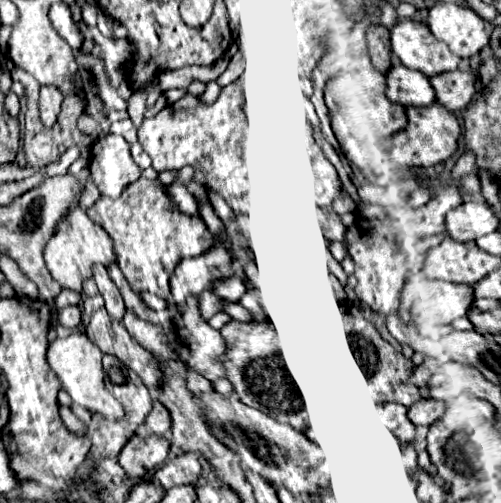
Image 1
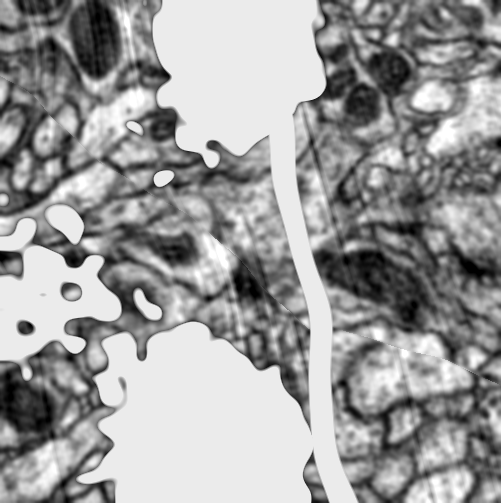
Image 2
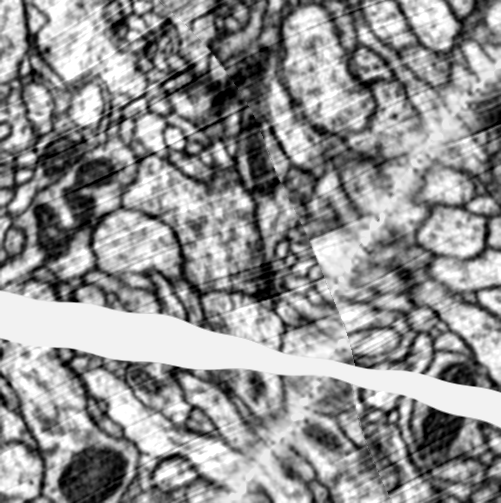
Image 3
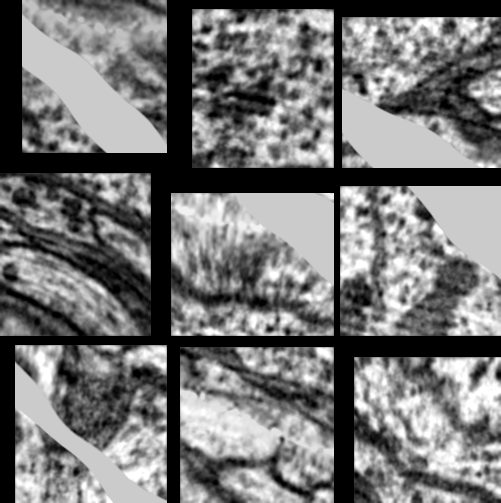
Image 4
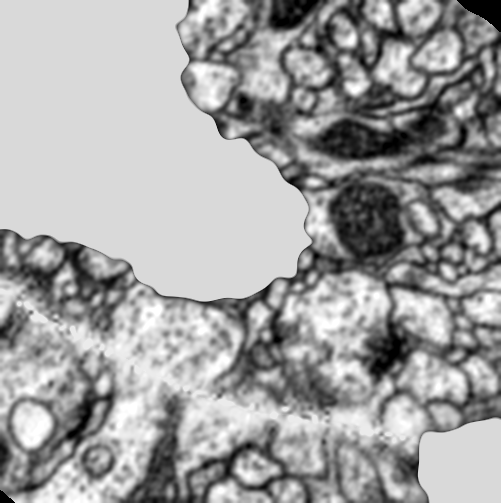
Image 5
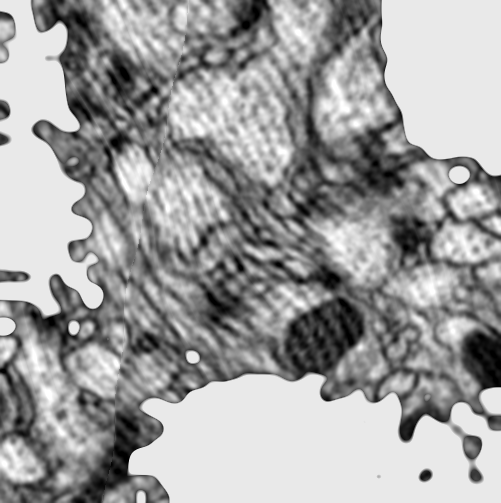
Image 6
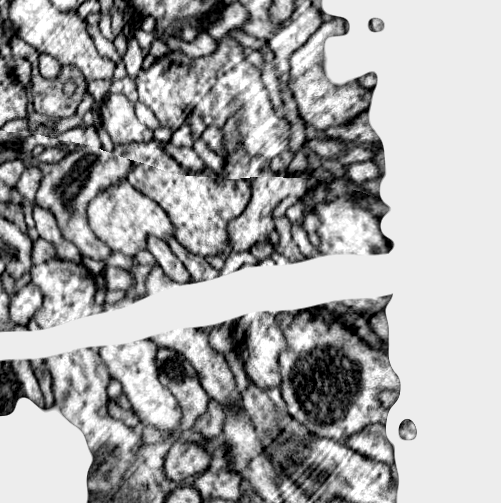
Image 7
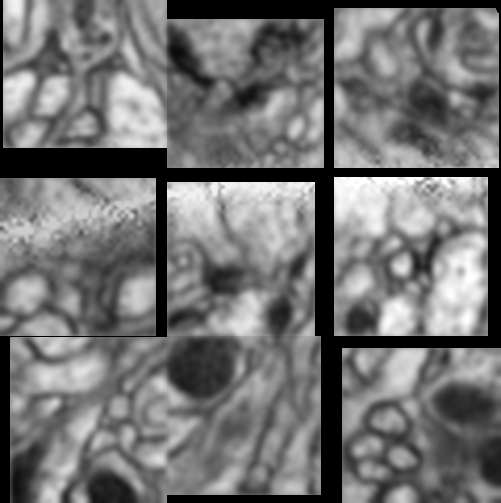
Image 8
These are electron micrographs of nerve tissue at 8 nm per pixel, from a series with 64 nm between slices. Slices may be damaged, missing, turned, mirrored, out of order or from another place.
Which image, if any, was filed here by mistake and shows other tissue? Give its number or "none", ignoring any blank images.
4

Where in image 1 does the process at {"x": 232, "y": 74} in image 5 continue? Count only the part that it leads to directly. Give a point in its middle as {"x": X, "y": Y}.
{"x": 80, "y": 365}

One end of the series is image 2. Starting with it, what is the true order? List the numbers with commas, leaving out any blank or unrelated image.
2, 3, 8, 7, 1, 6, 5

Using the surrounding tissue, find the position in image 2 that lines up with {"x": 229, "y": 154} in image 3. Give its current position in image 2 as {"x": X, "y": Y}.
{"x": 356, "y": 231}

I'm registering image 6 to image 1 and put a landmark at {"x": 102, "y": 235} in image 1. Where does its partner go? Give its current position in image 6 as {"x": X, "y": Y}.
{"x": 126, "y": 242}

